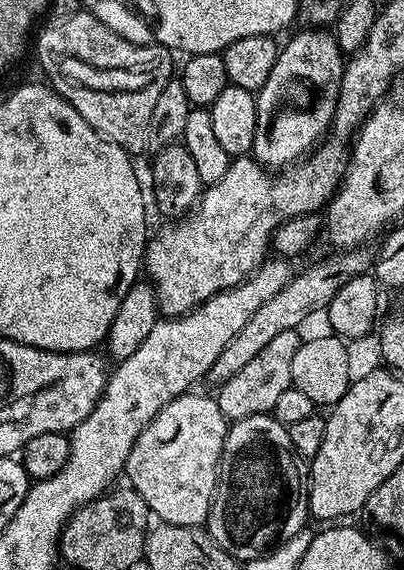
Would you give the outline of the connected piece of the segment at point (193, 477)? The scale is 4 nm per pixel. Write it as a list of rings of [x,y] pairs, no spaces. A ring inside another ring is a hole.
[[[198,392],[181,393],[163,407],[148,427],[144,427],[126,460],[124,477],[130,480],[127,481],[129,488],[137,491],[144,499],[147,510],[167,525],[205,526],[210,500],[214,498],[214,485],[218,482],[218,461],[222,458],[228,422],[217,400]]]

